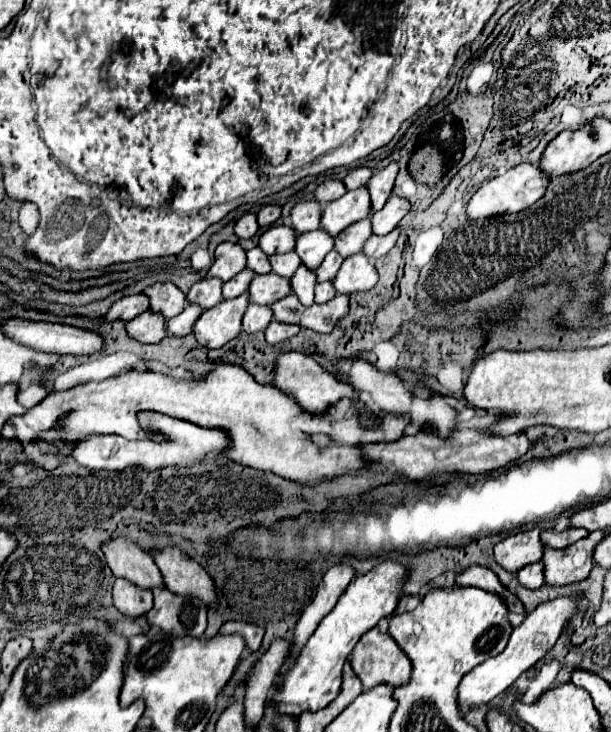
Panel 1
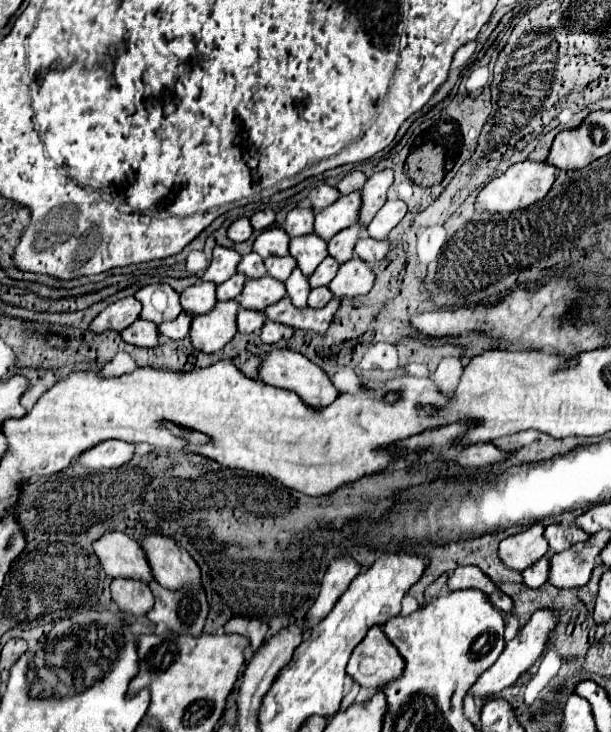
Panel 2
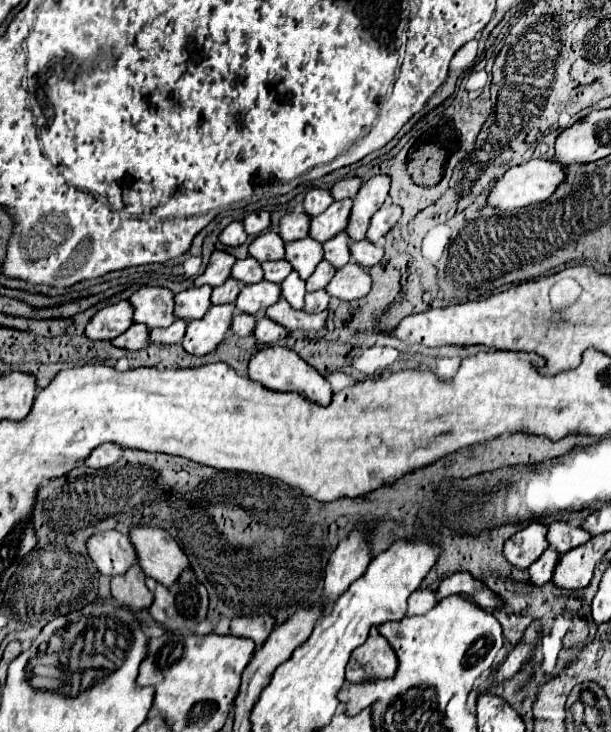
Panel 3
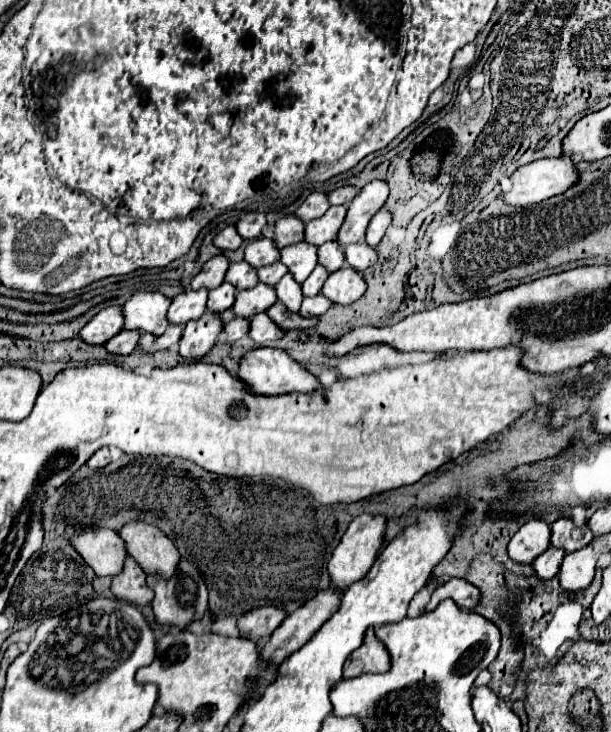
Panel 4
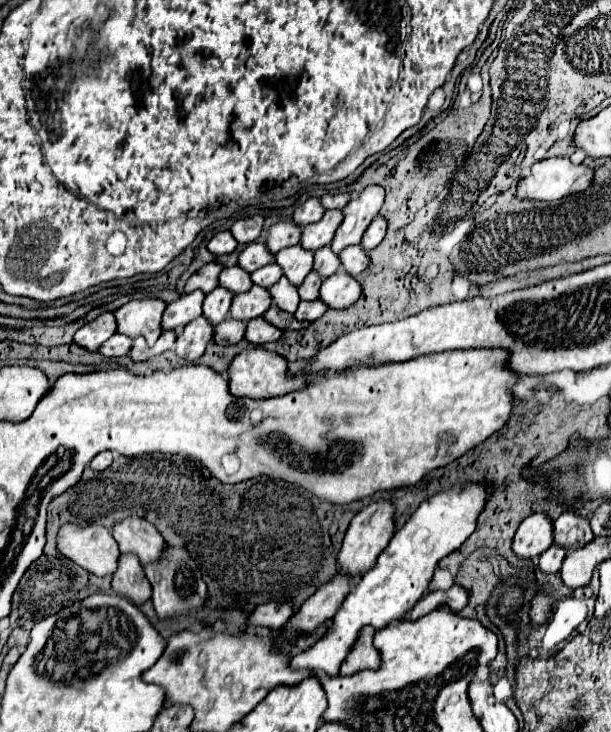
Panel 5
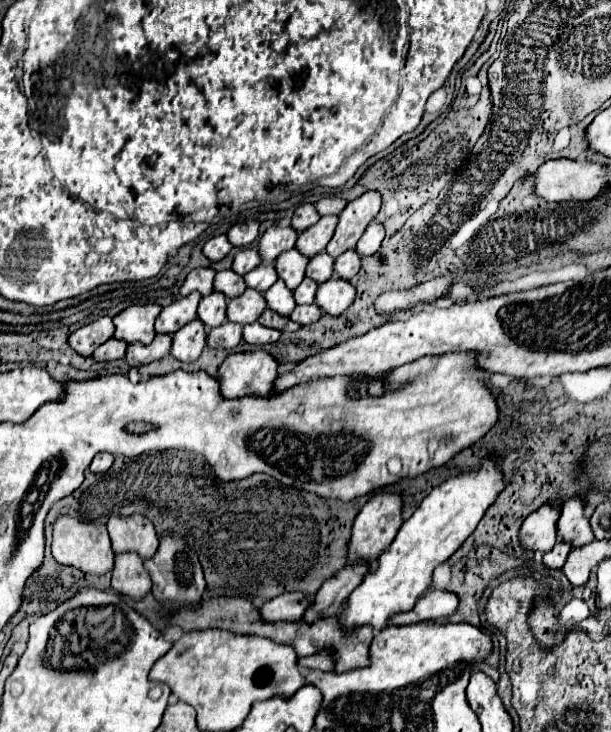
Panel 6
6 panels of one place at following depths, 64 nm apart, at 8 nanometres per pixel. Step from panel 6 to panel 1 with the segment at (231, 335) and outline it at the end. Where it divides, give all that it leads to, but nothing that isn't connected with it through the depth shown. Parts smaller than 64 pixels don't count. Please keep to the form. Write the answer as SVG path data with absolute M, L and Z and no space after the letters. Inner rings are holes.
M250 304L248 312L244 314L242 320L242 330L244 332L258 332L266 330L266 326L272 322L274 312L270 306L260 306L260 304Z

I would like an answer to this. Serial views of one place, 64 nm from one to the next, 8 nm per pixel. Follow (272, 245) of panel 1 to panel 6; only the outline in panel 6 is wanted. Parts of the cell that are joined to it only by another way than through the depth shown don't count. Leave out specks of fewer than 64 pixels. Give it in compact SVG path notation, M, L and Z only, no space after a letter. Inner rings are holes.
M252 246L252 248L242 248L242 250L236 254L232 268L234 268L238 274L242 274L242 276L244 276L246 272L254 270L254 268L256 268L256 266L260 266L260 264L262 264L260 252L258 252L258 248L256 248L256 246Z

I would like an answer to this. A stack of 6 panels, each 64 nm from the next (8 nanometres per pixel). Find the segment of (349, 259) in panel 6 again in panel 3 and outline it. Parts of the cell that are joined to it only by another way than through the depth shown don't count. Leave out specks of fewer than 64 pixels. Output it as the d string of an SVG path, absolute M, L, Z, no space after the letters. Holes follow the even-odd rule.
M364 238L364 240L358 240L358 242L352 242L352 244L350 244L350 254L352 254L352 258L354 258L360 266L370 268L370 266L374 266L374 264L378 264L378 262L382 260L384 248L376 246L376 244L372 244L370 240Z

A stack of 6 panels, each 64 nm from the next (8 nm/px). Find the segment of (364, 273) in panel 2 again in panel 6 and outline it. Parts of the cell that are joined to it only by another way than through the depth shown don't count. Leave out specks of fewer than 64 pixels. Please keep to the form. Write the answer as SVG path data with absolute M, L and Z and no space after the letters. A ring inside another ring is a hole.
M332 276L324 284L320 284L316 292L316 304L332 316L342 314L354 302L354 298L356 298L356 286L338 276Z

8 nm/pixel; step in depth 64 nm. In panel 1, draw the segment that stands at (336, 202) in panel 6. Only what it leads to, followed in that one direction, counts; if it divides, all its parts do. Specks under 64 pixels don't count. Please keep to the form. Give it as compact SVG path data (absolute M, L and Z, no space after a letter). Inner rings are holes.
M356 168L356 170L352 170L346 178L344 178L344 184L346 184L346 188L348 190L356 190L356 188L360 188L360 186L364 186L370 178L372 178L372 170L370 168Z

